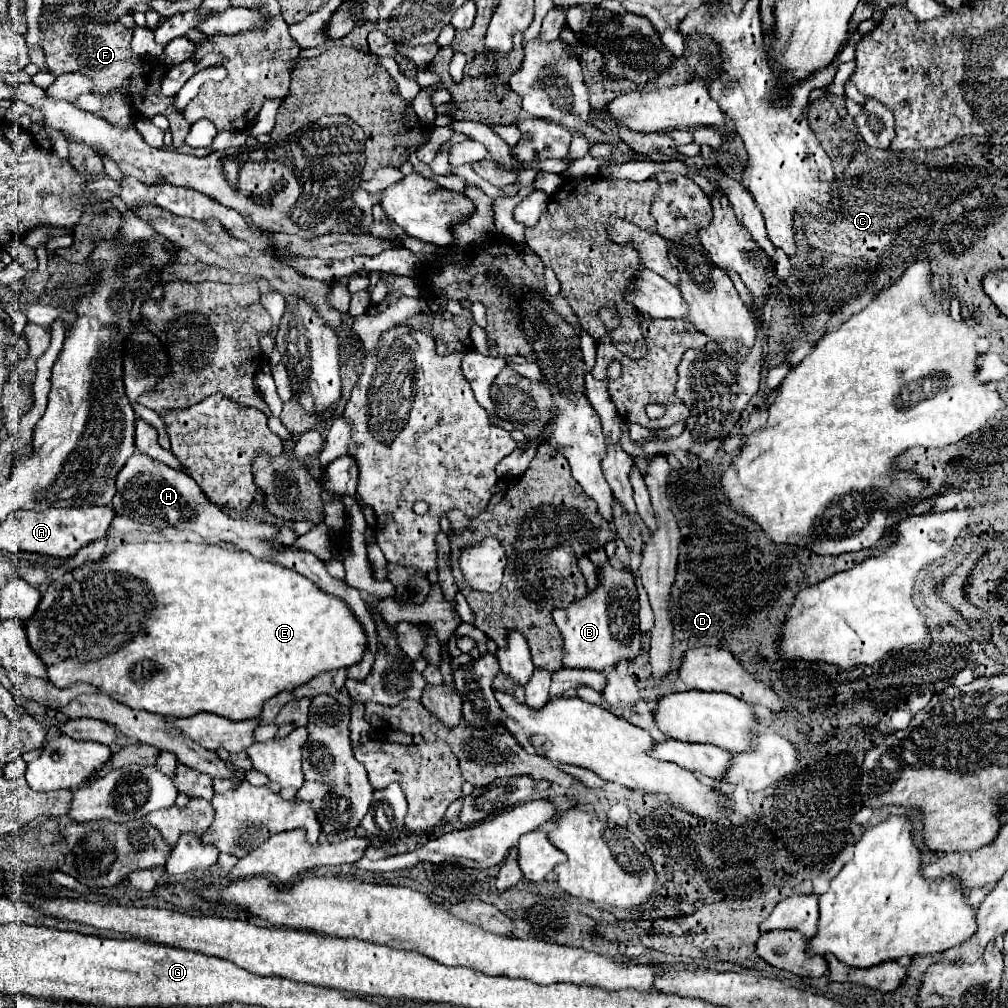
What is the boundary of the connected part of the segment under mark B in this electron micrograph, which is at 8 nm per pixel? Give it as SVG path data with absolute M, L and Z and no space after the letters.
M609 559L597 567L599 585L587 593L587 597L579 599L579 603L571 603L571 607L555 609L553 619L561 629L565 639L565 655L563 665L571 669L595 669L605 671L619 663L621 659L633 659L641 649L639 635L639 599L635 577L627 567L617 567Z

